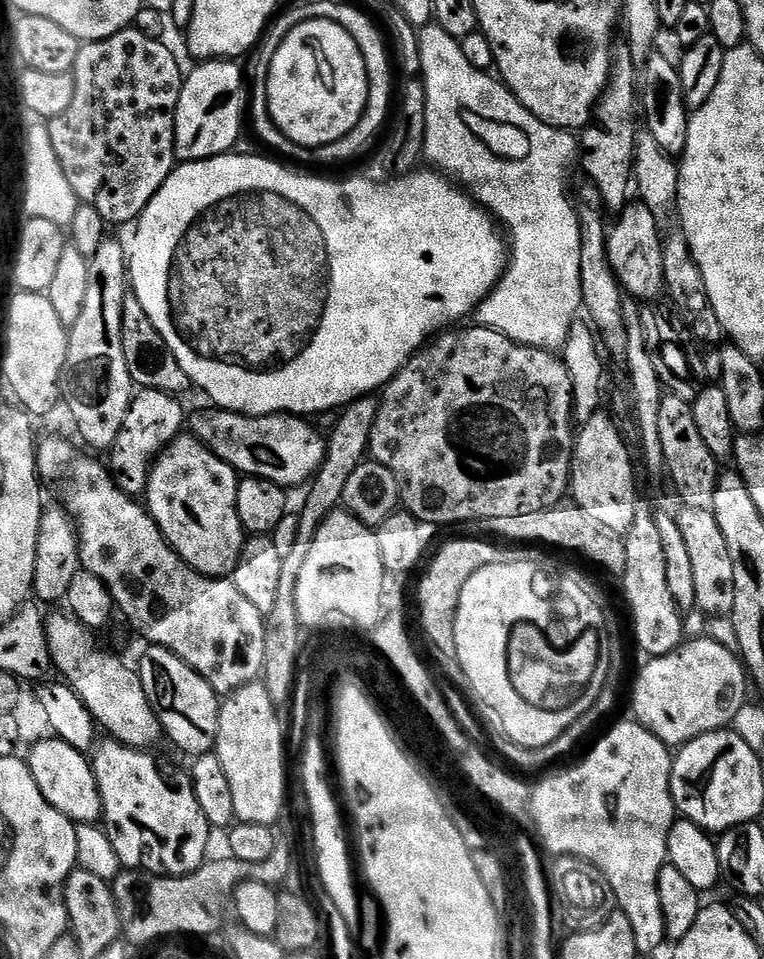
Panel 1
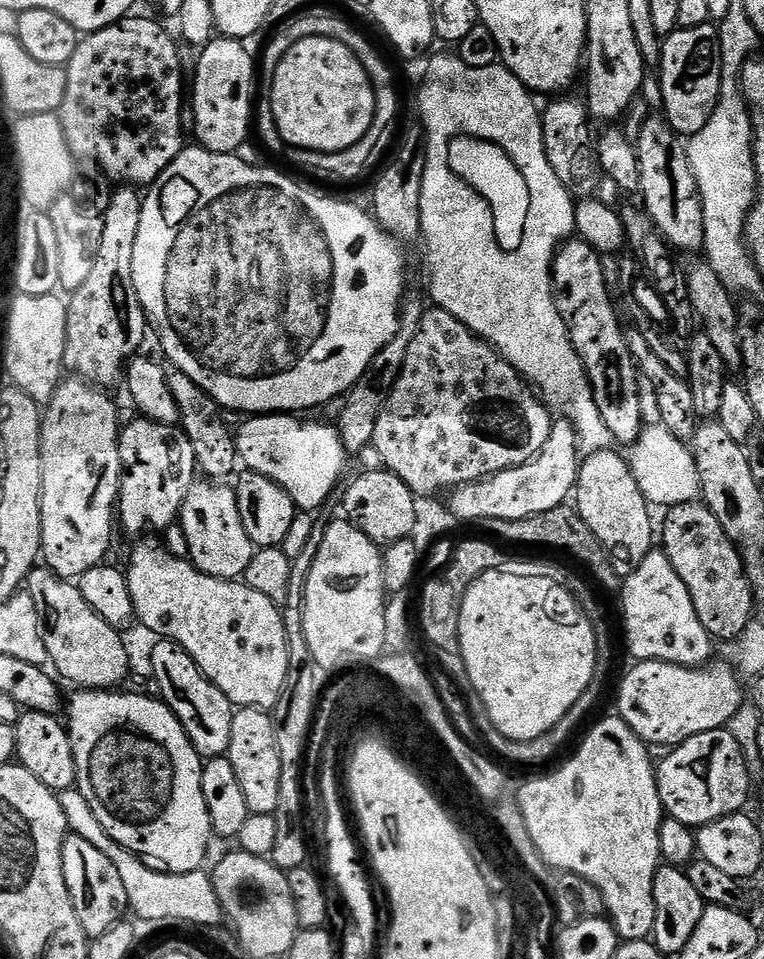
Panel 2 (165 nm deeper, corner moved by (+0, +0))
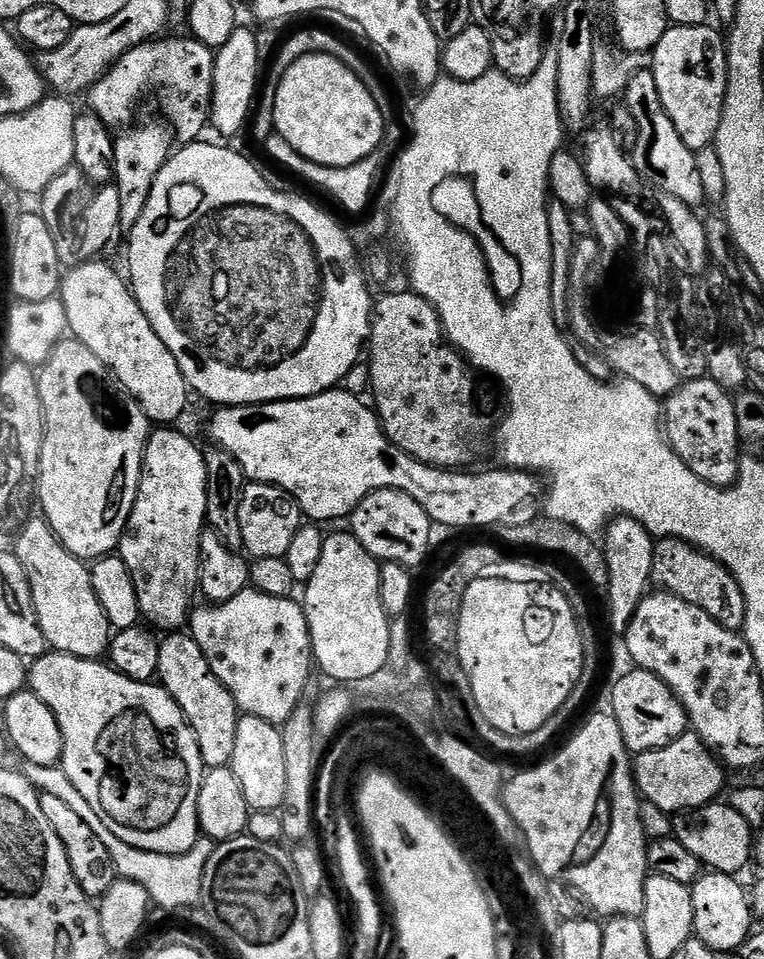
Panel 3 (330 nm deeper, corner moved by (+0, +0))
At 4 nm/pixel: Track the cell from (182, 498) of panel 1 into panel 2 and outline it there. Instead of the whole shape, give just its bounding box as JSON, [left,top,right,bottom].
[178,482,257,581]

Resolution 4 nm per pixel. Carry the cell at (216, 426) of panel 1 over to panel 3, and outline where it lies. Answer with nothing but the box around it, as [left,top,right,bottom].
[58,260,190,425]

